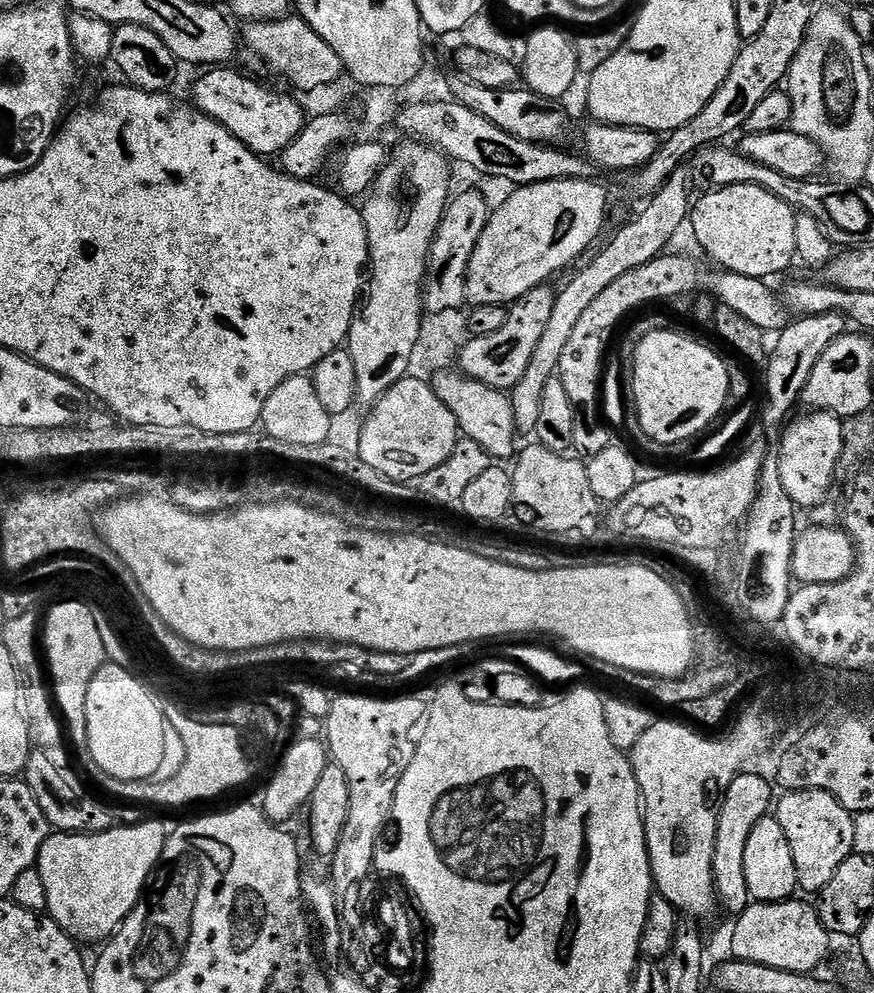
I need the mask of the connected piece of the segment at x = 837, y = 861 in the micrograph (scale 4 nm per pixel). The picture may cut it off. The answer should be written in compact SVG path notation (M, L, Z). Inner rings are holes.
M822 790L805 792L784 792L775 801L774 815L790 842L790 854L794 854L796 882L801 893L819 894L834 878L838 866L853 855L854 816L839 804L830 794Z

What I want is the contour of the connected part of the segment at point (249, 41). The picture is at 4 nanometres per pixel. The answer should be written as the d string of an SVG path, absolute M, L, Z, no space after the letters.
M295 14L281 16L278 20L256 22L242 32L242 44L249 48L268 68L273 68L284 80L289 80L300 92L337 82L345 75L342 58L322 42L306 21Z

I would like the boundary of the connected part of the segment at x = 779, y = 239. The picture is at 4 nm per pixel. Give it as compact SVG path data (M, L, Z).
M726 186L708 190L700 201L695 201L690 212L690 228L701 250L723 271L763 280L794 264L797 215L797 209L770 194L770 190L762 190L762 186Z

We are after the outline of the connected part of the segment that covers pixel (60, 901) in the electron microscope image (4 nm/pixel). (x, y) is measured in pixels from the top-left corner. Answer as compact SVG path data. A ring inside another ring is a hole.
M144 820L141 824L120 827L113 826L104 832L53 831L40 847L35 868L42 874L42 883L46 885L47 915L77 942L104 942L116 935L116 929L124 923L144 895L170 835L169 829L164 829L156 820Z

